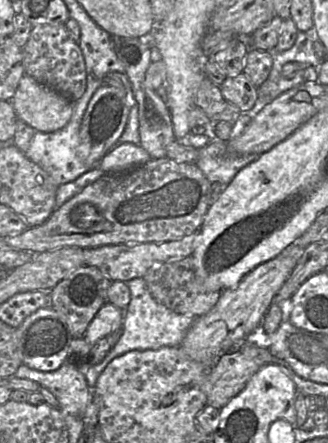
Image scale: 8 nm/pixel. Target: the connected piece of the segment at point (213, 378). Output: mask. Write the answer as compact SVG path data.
M246 344L235 352L225 354L207 371L203 383L207 405L221 409L245 388L262 366L271 363L288 367L269 349L255 345Z

